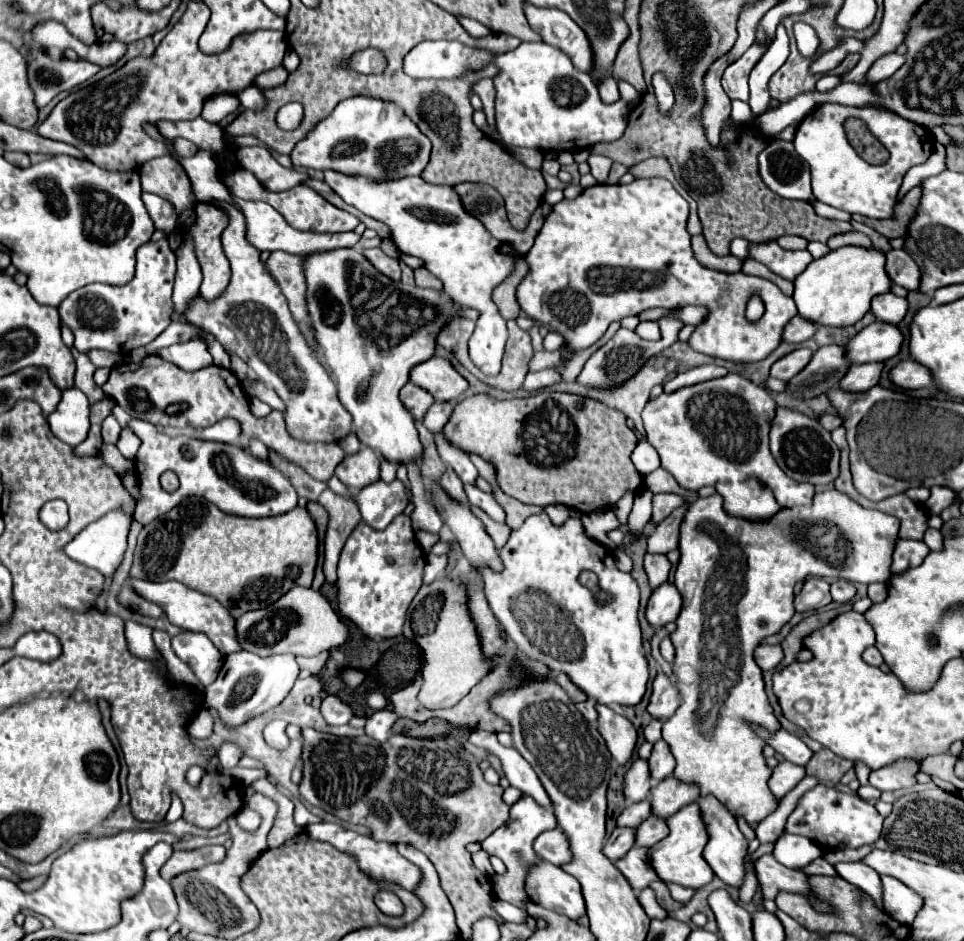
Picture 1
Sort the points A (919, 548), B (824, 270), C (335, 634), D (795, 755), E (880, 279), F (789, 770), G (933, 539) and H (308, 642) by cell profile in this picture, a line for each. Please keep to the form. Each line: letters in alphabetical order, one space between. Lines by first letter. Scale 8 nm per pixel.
A
B E
C H
D
F
G

